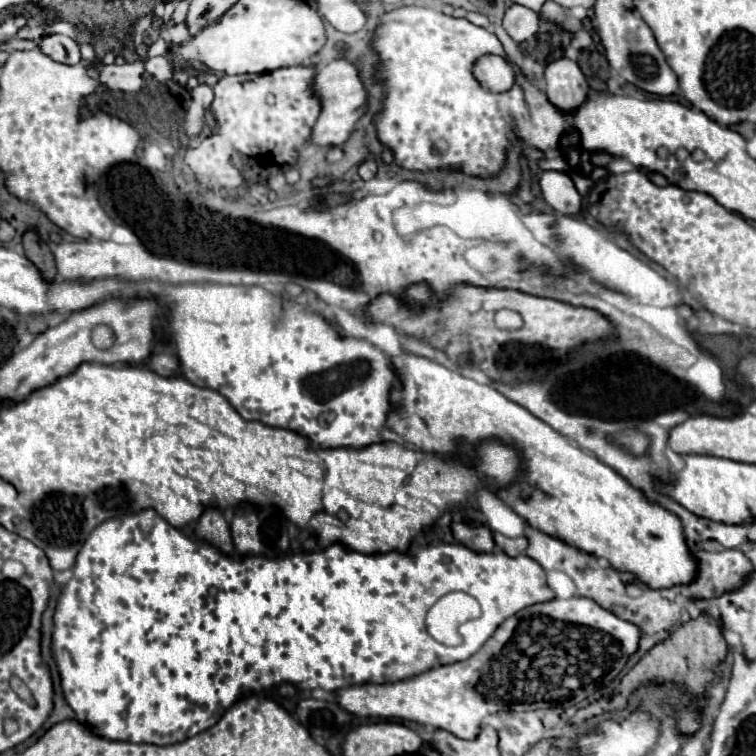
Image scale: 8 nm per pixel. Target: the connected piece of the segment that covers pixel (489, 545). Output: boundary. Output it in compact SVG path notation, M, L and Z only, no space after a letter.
M453 523L453 535L455 539L465 545L467 549L475 553L491 553L495 551L493 535L483 525L471 525L471 523Z

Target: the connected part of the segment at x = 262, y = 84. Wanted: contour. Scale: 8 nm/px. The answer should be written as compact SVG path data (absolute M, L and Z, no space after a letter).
M285 67L263 75L223 75L215 85L215 99L211 103L217 131L197 147L181 151L201 185L211 189L241 189L245 179L231 163L233 153L273 155L283 165L295 165L299 145L309 141L311 127L321 111L319 99L311 89L313 75L313 67Z

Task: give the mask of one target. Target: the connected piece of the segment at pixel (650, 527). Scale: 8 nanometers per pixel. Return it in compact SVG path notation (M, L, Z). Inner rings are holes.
M401 353L397 357L391 357L391 363L397 373L399 385L391 389L389 401L395 405L393 411L387 415L387 427L401 435L405 441L437 455L461 455L463 461L471 461L475 447L483 439L497 437L505 443L515 445L521 451L521 459L525 465L523 477L507 487L497 491L495 495L511 505L527 523L583 553L603 557L611 563L617 571L633 573L641 583L645 583L651 589L669 589L675 585L689 585L697 579L699 565L693 553L689 551L685 543L685 533L681 519L661 507L659 503L647 499L643 491L635 489L625 477L621 477L615 469L609 465L597 461L595 457L587 455L579 447L569 445L569 441L553 431L547 423L533 417L527 409L521 405L509 401L505 395L501 395L491 385L481 385L459 371L447 369L435 361L429 361L419 355Z

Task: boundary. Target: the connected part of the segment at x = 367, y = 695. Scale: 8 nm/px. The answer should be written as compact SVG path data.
M589 597L553 599L521 609L517 615L505 619L489 641L467 661L435 667L423 675L407 681L387 685L353 685L337 693L337 703L359 717L403 719L433 729L443 729L461 739L475 739L481 731L483 719L499 711L523 713L537 709L551 709L557 705L587 705L595 699L609 697L621 681L621 671L627 659L637 653L641 627L603 609Z

